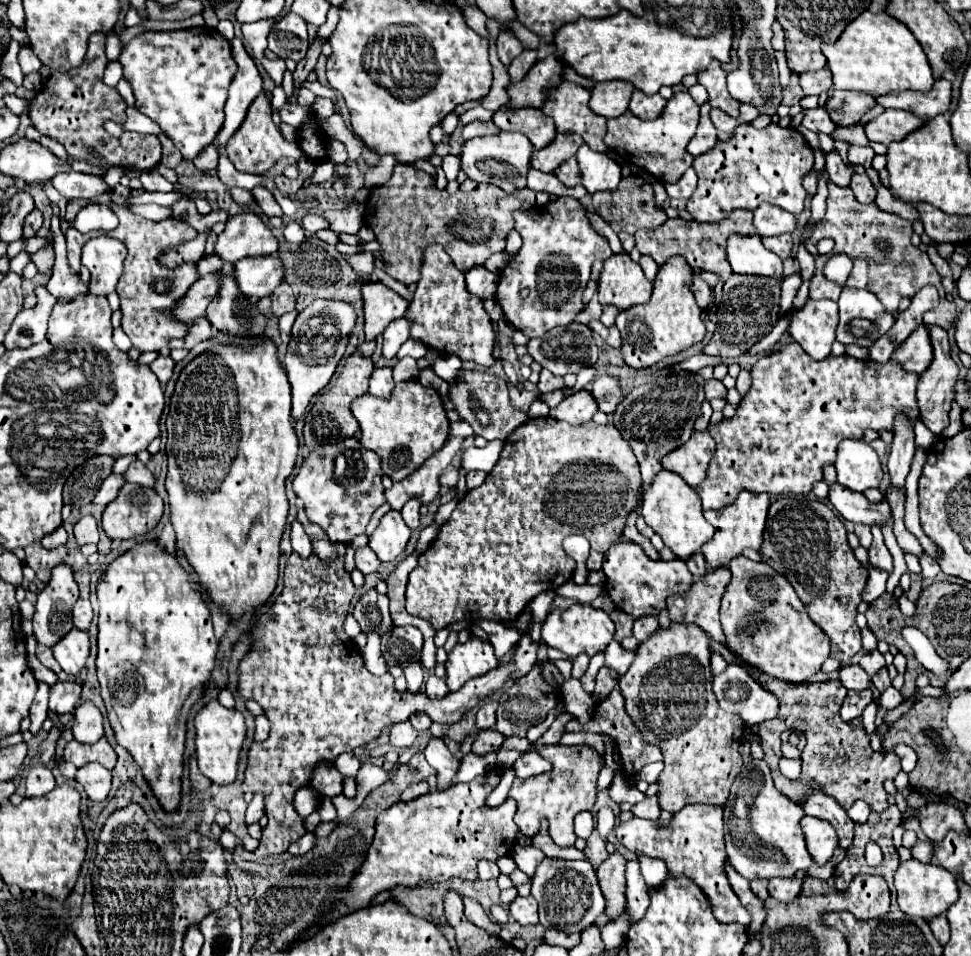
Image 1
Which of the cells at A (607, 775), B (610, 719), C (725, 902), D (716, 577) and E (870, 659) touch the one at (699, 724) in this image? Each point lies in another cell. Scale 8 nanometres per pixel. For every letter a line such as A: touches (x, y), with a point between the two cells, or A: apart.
A: apart
B: touches (637, 727)
C: touches (700, 803)
D: touches (692, 623)
E: apart

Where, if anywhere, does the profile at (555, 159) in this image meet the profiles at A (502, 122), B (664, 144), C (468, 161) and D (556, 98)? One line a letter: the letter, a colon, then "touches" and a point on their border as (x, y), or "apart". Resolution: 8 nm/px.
A: touches (546, 145)
B: apart
C: touches (530, 159)
D: touches (574, 133)

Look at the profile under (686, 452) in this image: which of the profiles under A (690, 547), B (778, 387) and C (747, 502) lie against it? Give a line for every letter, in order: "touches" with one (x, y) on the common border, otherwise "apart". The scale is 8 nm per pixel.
A: touches (680, 477)
B: touches (710, 458)
C: apart

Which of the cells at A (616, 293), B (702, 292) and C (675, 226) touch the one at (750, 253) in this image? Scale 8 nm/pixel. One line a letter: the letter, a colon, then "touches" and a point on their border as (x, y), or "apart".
A: apart
B: apart
C: touches (726, 242)

